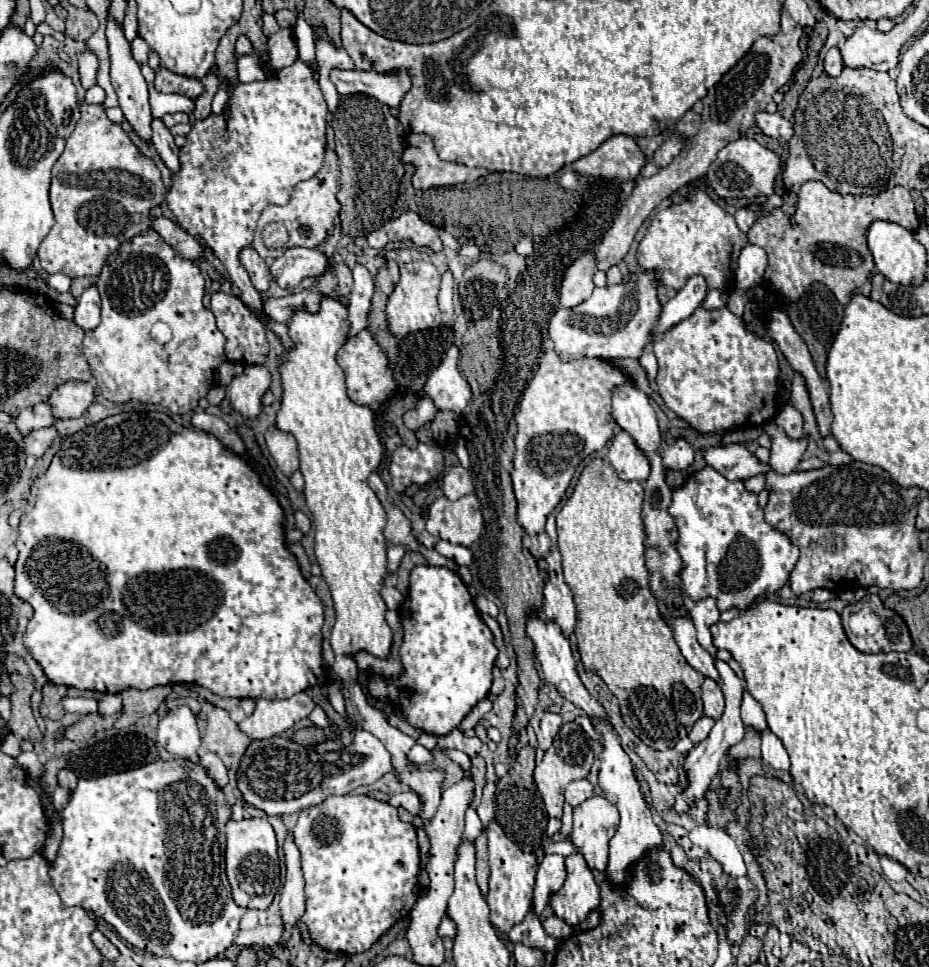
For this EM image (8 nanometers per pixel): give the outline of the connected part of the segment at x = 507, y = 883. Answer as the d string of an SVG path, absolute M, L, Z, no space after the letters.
M496 820L488 824L486 836L488 836L488 862L490 862L490 892L486 896L486 902L490 906L490 922L498 930L508 932L514 924L520 924L530 910L532 890L536 882L536 856L524 854L504 834L504 830Z

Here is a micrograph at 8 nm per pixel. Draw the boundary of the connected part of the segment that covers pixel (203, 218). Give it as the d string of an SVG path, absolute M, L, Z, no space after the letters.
M296 60L292 66L280 70L276 78L270 78L270 80L264 80L264 82L248 82L248 84L240 84L240 82L238 82L238 84L232 88L230 100L228 100L228 104L224 106L222 114L210 114L210 116L204 118L204 120L192 122L192 130L186 134L186 144L180 148L180 170L178 170L178 174L172 174L172 186L170 186L168 194L166 194L168 208L170 208L172 214L176 216L180 228L184 228L184 230L186 230L188 234L192 234L192 236L200 236L200 238L206 242L206 246L212 250L212 254L214 254L214 256L224 264L224 268L228 270L232 282L242 290L242 296L240 296L240 298L244 300L244 304L246 304L250 310L254 310L254 312L256 312L258 308L262 308L262 298L260 298L260 294L254 290L254 286L252 286L252 282L250 282L250 276L248 276L248 272L244 270L244 266L240 264L240 258L238 258L238 256L240 256L240 252L242 252L244 248L248 248L248 246L252 244L252 234L254 234L256 220L258 220L260 212L262 212L266 206L270 206L270 204L288 204L290 194L292 194L292 188L294 188L300 180L312 178L312 176L322 168L322 164L324 164L324 152L326 152L326 114L328 114L328 112L326 112L326 102L324 102L324 98L322 98L322 92L320 92L320 88L318 88L318 82L312 78L312 72L310 72L310 68L308 68L306 64L300 62L300 60Z

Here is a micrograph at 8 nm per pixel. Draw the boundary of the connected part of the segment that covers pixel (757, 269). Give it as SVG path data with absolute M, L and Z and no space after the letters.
M746 246L740 252L740 290L748 290L762 282L766 268L766 252L758 246Z

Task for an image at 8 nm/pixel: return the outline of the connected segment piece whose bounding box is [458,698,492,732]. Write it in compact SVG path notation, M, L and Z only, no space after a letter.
M484 698L470 711L470 713L462 720L458 726L463 732L474 729L481 718L492 708L492 702L488 698Z

